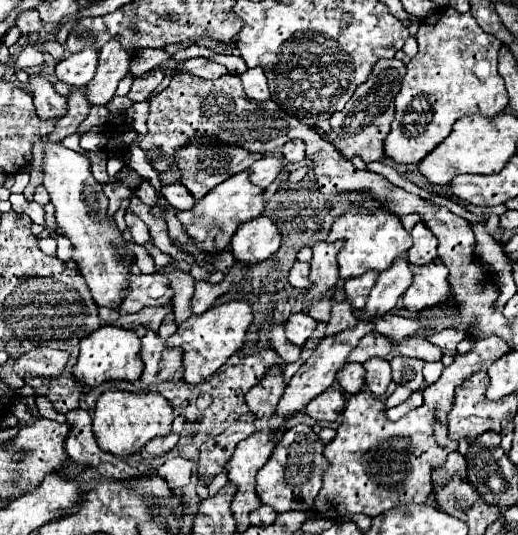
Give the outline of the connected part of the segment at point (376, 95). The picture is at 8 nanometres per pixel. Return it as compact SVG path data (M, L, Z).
M377 61L377 65L373 67L373 73L369 75L369 81L363 83L353 93L349 105L345 105L343 111L331 115L329 119L331 133L327 133L327 141L333 143L345 159L353 159L355 155L359 155L365 163L371 163L383 155L383 139L387 137L393 121L395 97L399 93L403 73L405 73L405 67L401 65L387 67L383 71L383 61Z

